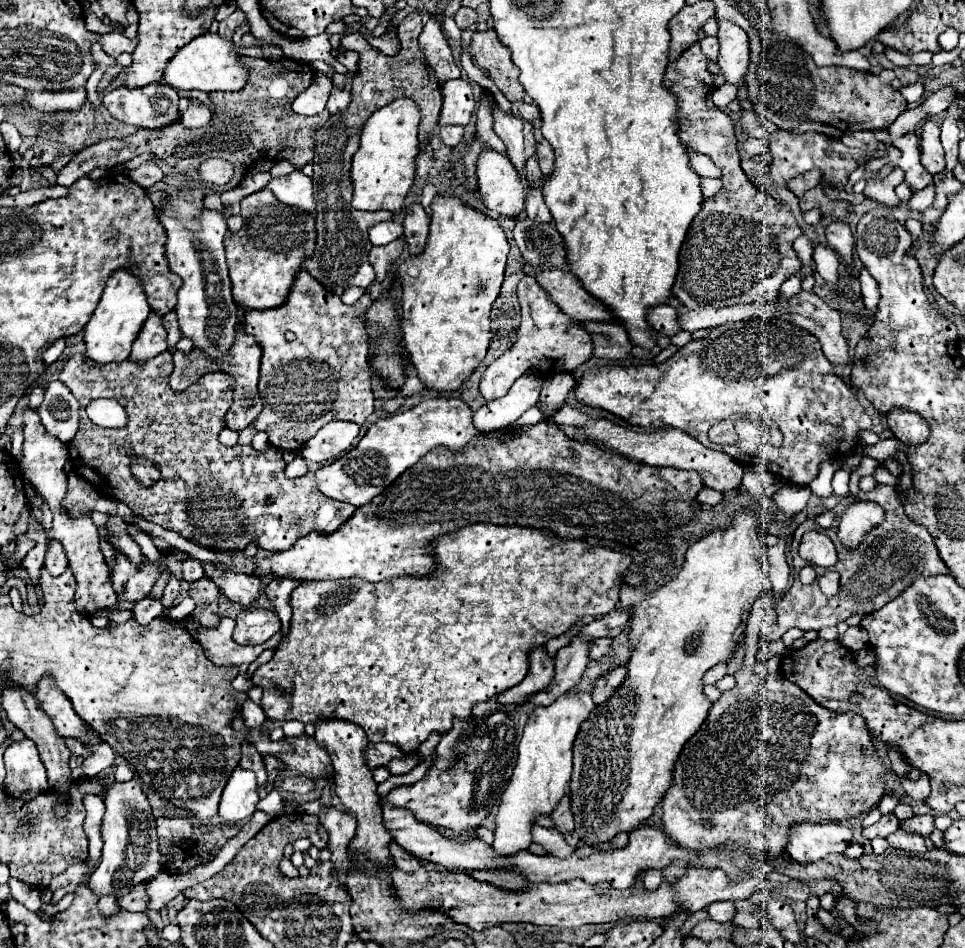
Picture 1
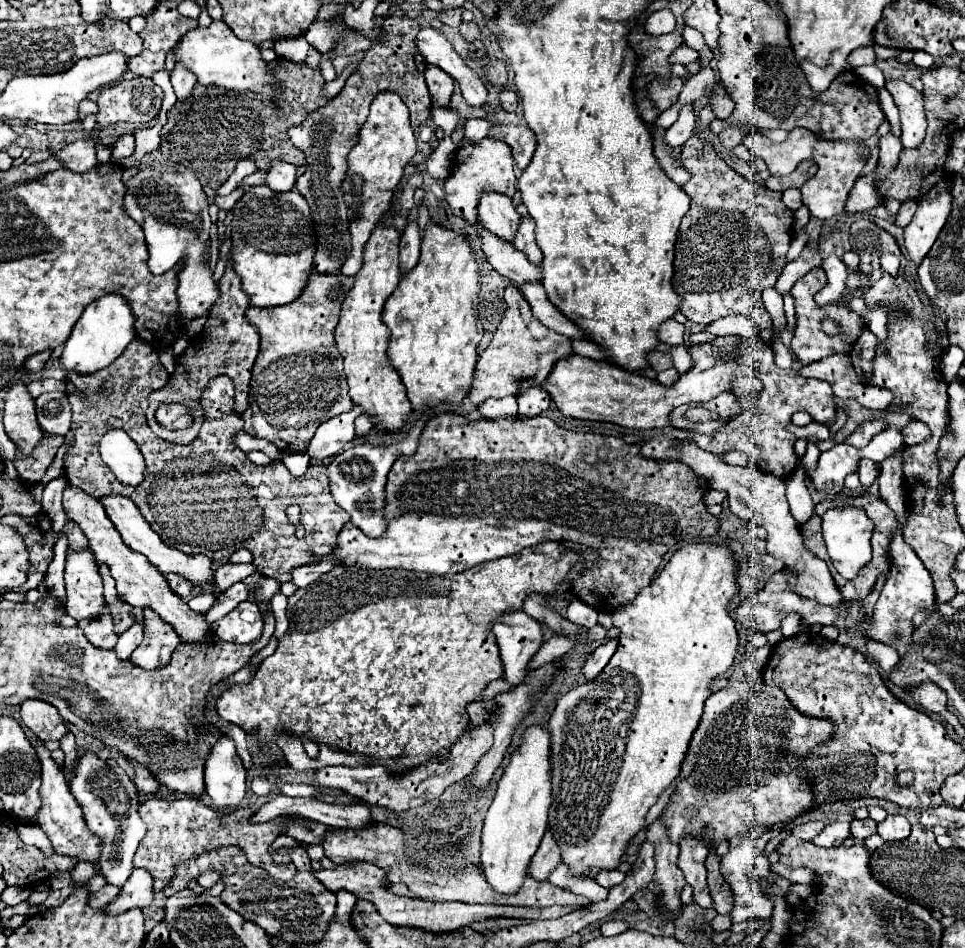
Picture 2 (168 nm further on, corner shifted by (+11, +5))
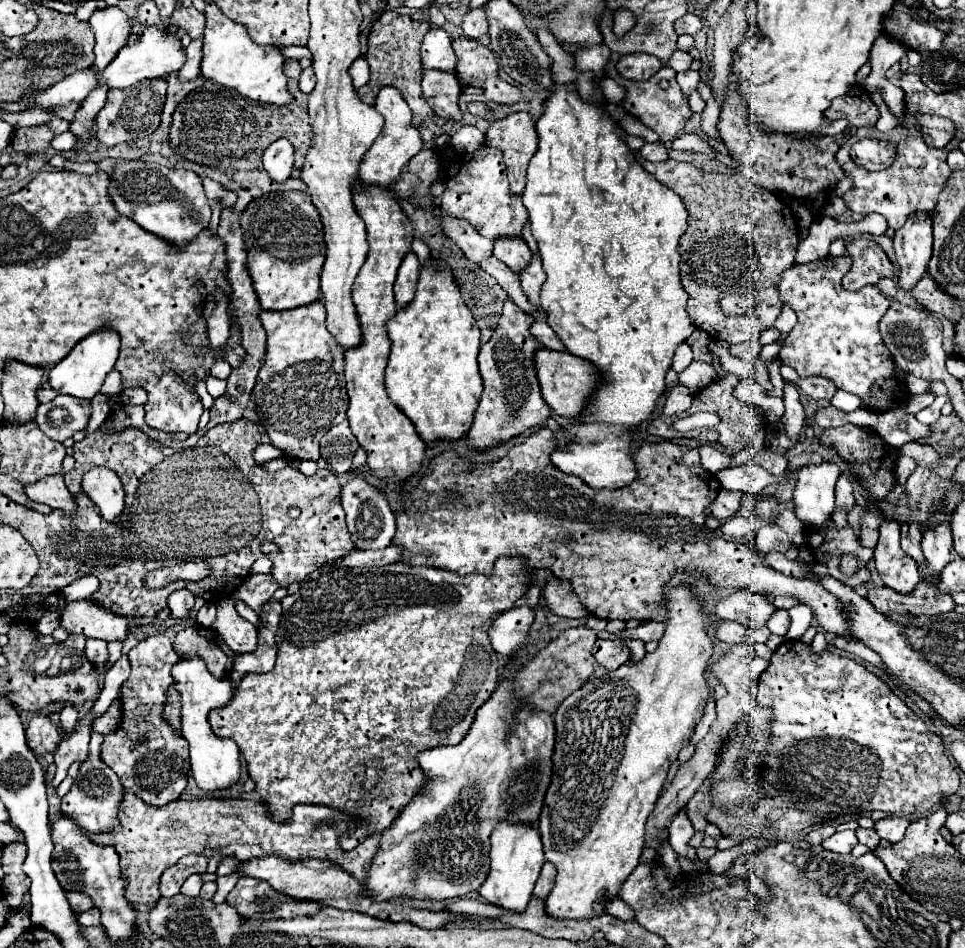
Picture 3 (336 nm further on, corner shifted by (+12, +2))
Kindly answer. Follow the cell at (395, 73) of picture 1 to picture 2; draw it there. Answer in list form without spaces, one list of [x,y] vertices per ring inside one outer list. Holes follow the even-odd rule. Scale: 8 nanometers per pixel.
[[[383,17],[381,31],[387,41],[377,41],[371,49],[363,53],[357,75],[353,73],[341,93],[331,99],[325,107],[307,115],[307,119],[289,129],[289,137],[299,149],[305,149],[307,171],[297,179],[297,191],[307,199],[317,231],[317,253],[313,269],[317,273],[339,273],[343,261],[351,255],[351,235],[349,235],[349,215],[347,201],[341,189],[341,183],[347,173],[347,155],[357,143],[361,125],[369,115],[369,105],[381,91],[395,91],[407,103],[410,112],[410,123],[415,129],[424,125],[431,116],[432,101],[423,73],[427,69],[425,59],[415,47],[415,37],[421,25],[417,19],[409,17]]]

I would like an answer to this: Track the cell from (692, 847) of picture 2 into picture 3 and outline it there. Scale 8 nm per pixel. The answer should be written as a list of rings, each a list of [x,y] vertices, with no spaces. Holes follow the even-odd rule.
[[[680,812],[676,814],[676,818],[672,820],[672,826],[668,828],[670,832],[670,846],[674,848],[674,852],[680,856],[680,858],[688,858],[690,862],[698,862],[698,856],[696,856],[696,850],[688,844],[690,838],[694,836],[694,828],[692,828],[692,822],[688,820],[686,812]]]

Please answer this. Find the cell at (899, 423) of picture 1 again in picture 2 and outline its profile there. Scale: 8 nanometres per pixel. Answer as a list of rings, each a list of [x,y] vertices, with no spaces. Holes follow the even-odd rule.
[[[911,421],[905,429],[903,429],[903,439],[905,439],[905,445],[919,445],[923,443],[925,439],[929,439],[929,429],[921,423],[921,421]]]

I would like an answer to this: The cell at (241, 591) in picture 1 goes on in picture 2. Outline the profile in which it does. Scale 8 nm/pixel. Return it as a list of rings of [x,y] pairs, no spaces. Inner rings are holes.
[[[105,495],[105,497],[101,497],[101,505],[105,507],[105,513],[109,515],[109,521],[111,521],[111,523],[117,527],[117,531],[121,533],[123,543],[129,545],[133,551],[143,553],[143,555],[149,559],[149,563],[151,563],[153,567],[157,567],[157,571],[161,571],[163,575],[167,575],[167,573],[177,573],[177,575],[189,579],[193,585],[199,585],[199,587],[203,587],[203,589],[213,589],[213,571],[211,571],[211,561],[209,561],[209,557],[205,557],[205,555],[195,555],[195,557],[191,557],[191,555],[181,553],[179,549],[167,547],[167,545],[161,541],[161,537],[159,537],[159,535],[149,527],[149,523],[143,519],[143,515],[139,513],[137,505],[135,505],[129,497],[125,497],[125,495]]]

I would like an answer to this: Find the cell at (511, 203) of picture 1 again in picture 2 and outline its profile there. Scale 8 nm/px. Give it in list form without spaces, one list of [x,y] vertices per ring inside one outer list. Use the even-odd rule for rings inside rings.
[[[485,193],[479,205],[479,221],[487,231],[497,235],[499,239],[513,243],[521,215],[515,211],[515,205],[509,197]]]

